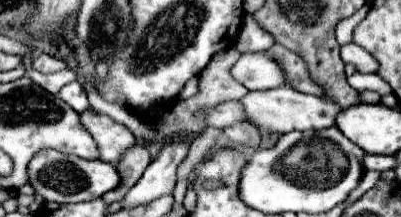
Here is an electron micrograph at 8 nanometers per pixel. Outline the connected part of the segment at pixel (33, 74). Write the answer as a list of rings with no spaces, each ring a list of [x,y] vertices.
[[[22,57],[22,63],[24,63],[24,69],[26,69],[26,77],[30,77],[36,85],[40,85],[44,91],[48,91],[48,93],[52,93],[52,95],[58,93],[66,83],[70,83],[70,81],[76,79],[74,71],[70,71],[70,69],[66,69],[66,71],[58,71],[58,73],[54,73],[54,75],[38,73],[38,71],[32,69],[32,61],[30,61],[30,57]]]

